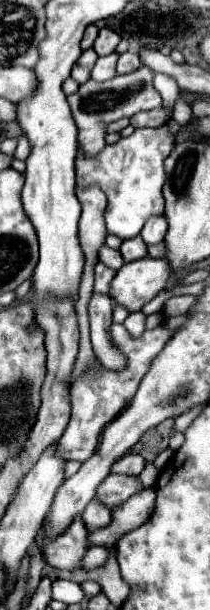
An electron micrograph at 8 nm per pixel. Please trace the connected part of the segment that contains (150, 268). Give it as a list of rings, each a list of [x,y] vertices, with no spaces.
[[[147,255],[125,263],[111,283],[111,299],[129,311],[139,311],[147,301],[165,289],[169,277],[171,267],[167,257],[153,259]]]

